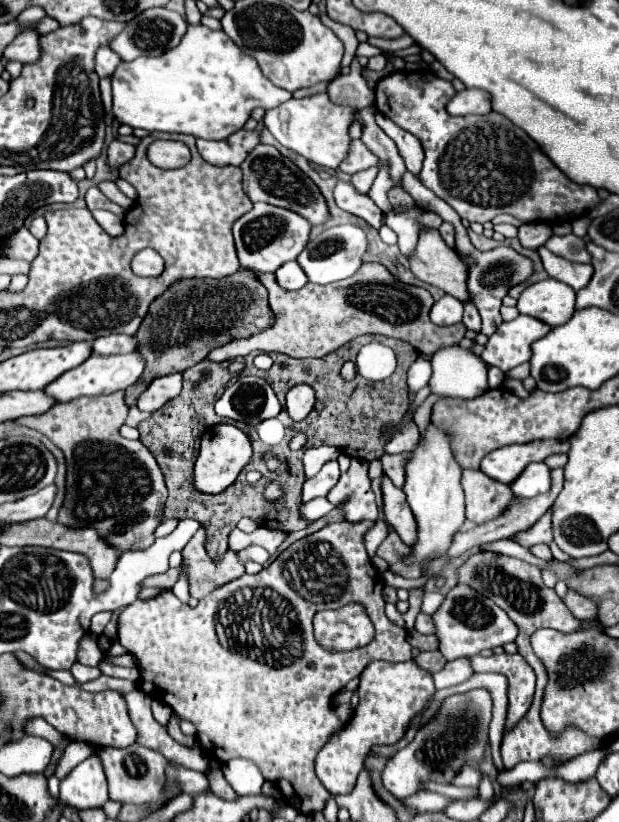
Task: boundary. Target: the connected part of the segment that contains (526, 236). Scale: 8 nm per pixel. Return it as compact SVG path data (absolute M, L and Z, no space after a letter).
M531 222L519 228L519 242L523 248L529 248L529 250L543 246L549 236L551 236L551 228L549 224L543 224L543 222Z

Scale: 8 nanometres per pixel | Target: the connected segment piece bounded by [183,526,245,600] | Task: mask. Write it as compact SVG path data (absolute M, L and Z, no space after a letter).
M201 526L201 542L199 550L183 550L185 564L189 568L189 590L191 596L201 600L213 588L219 588L241 574L245 574L245 566L237 558L235 550L227 550L223 558L215 560L205 550L205 528Z

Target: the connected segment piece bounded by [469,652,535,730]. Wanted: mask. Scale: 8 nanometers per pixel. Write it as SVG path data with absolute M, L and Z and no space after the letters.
M481 654L469 656L473 672L499 672L509 680L509 708L505 728L513 728L529 710L535 692L535 672L521 654L493 654L483 658Z

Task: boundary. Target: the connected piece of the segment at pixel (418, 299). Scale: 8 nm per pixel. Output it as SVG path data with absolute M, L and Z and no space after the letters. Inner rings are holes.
M365 262L351 278L325 286L309 282L301 290L293 292L281 288L275 282L275 274L259 274L259 280L269 292L269 306L277 318L275 324L247 340L233 340L223 348L215 348L215 352L211 352L207 360L233 360L237 356L247 356L253 350L281 352L293 358L323 358L361 334L383 334L409 342L417 352L435 354L443 346L459 344L459 340L463 340L465 336L465 328L461 322L453 326L435 326L429 320L429 310L433 306L431 294L425 288L397 280L379 262ZM353 304L361 304L361 308L371 308L371 312L361 310Z

